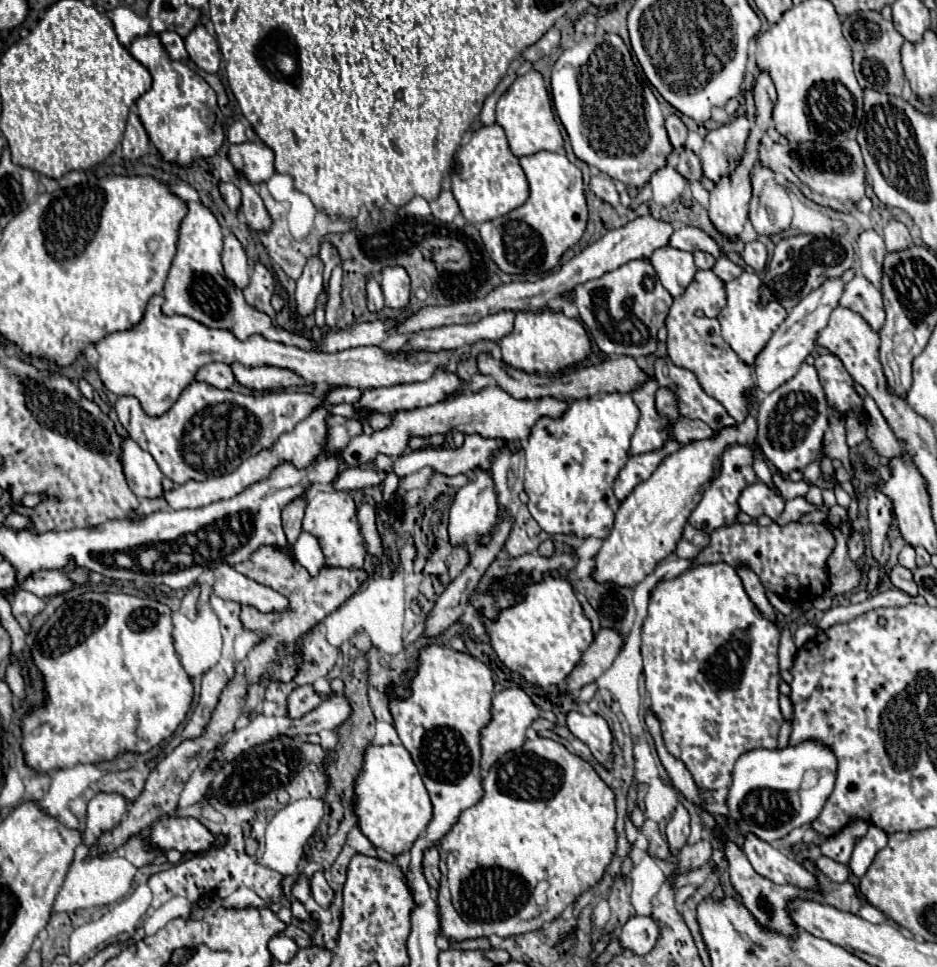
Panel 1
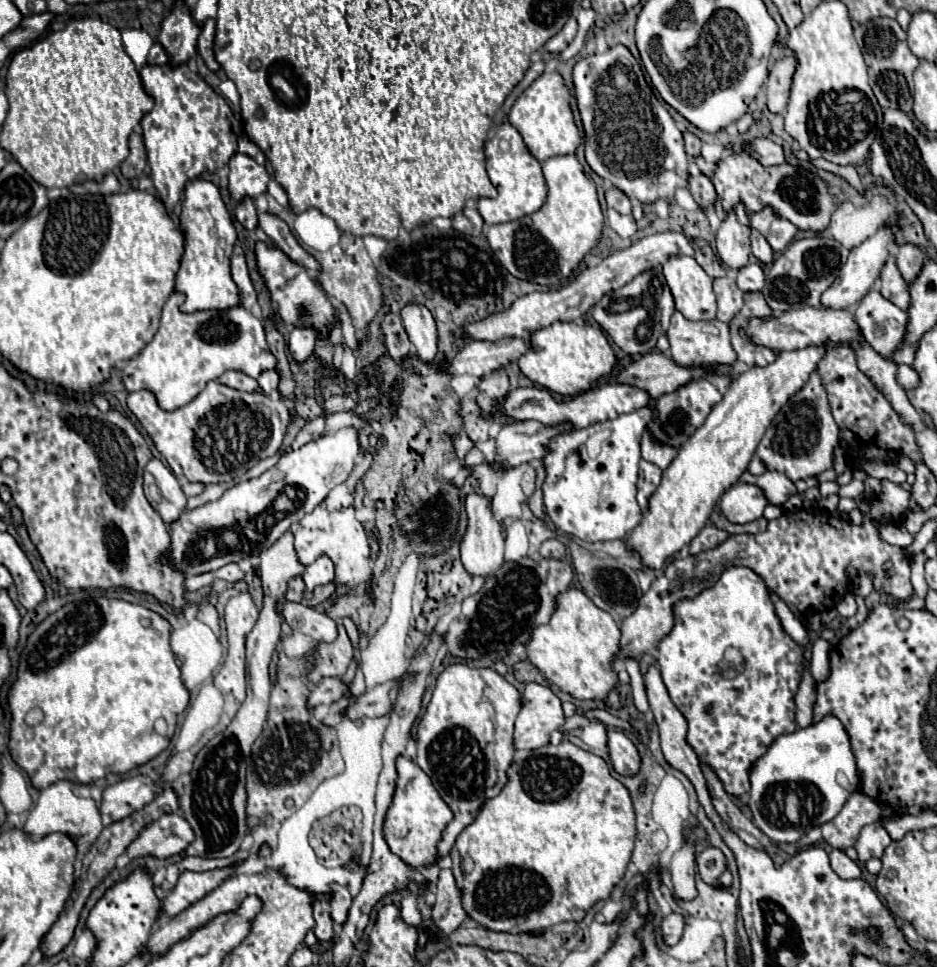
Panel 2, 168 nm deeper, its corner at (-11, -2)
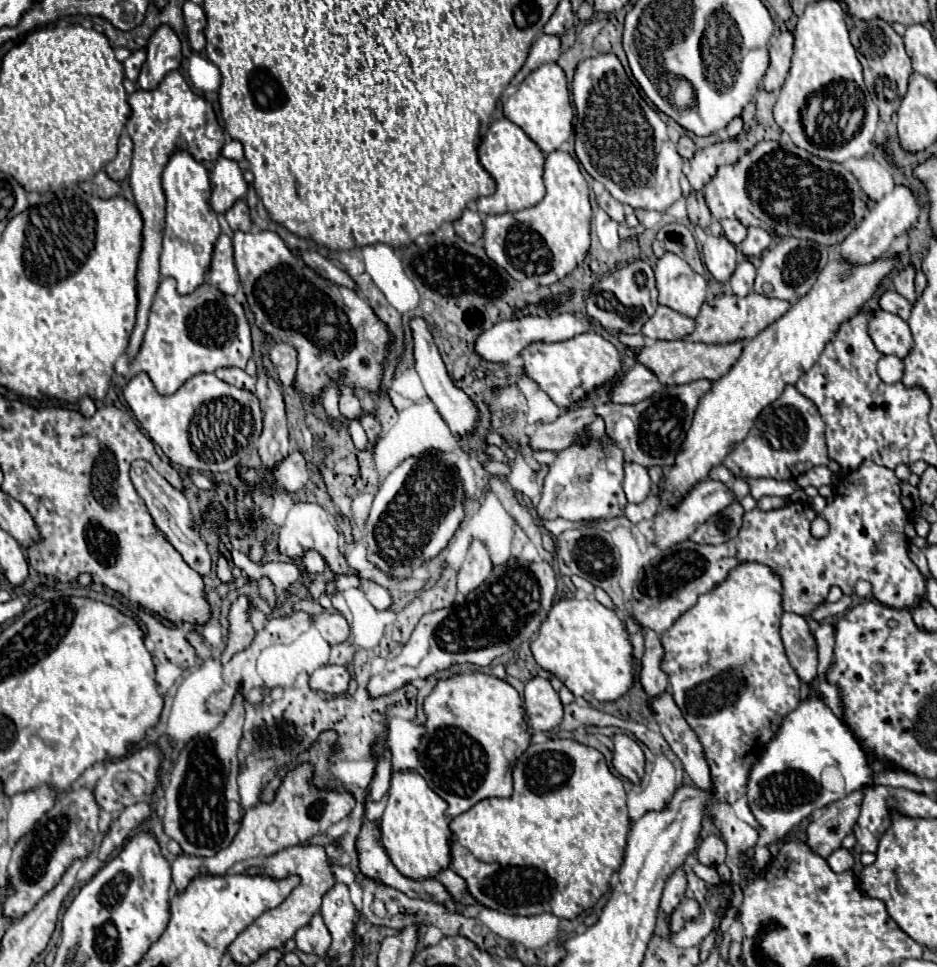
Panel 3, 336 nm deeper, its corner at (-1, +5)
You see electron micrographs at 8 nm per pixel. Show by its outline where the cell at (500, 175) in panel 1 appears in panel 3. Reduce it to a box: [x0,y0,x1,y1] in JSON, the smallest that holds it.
[476,118,544,214]

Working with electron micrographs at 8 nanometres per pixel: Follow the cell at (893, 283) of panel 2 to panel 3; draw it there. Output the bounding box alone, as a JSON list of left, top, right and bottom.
[878,290,912,320]

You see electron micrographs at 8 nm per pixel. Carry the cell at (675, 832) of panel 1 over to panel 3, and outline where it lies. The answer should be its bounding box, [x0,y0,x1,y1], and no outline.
[660,868,688,916]

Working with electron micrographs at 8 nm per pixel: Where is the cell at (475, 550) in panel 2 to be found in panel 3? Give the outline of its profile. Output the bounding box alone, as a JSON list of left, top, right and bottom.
[458,540,492,594]

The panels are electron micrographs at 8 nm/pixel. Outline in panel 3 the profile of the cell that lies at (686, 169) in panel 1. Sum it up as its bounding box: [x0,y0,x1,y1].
[686,190,710,226]

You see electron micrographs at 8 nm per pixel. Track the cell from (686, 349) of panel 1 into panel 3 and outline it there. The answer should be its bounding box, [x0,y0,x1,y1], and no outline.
[642,306,696,340]

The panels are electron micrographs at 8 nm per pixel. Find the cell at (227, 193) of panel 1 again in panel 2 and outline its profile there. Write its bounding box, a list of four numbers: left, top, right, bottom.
[234,197,258,231]

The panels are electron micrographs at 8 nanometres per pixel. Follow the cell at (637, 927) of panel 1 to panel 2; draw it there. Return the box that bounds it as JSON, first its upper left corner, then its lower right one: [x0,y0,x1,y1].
[662,913,684,945]

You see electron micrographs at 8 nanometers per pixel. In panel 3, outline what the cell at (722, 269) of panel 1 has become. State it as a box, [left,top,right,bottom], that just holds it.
[728,260,754,296]

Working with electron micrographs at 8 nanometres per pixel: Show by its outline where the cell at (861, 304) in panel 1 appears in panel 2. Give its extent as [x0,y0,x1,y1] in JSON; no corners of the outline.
[854,289,906,359]

